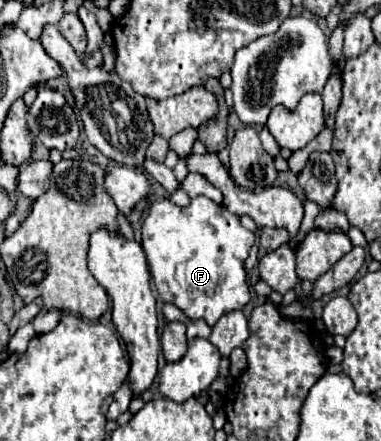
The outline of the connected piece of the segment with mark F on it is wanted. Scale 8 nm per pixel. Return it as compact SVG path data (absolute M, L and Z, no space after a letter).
M207 197L191 199L189 207L173 205L169 199L153 203L143 221L143 251L153 273L159 297L177 305L189 319L205 319L215 325L225 313L249 303L245 259L255 235L239 223L221 203Z

